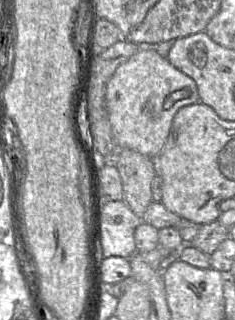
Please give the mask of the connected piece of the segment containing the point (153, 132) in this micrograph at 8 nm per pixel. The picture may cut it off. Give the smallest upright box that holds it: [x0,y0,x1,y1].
[105,47,200,158]

